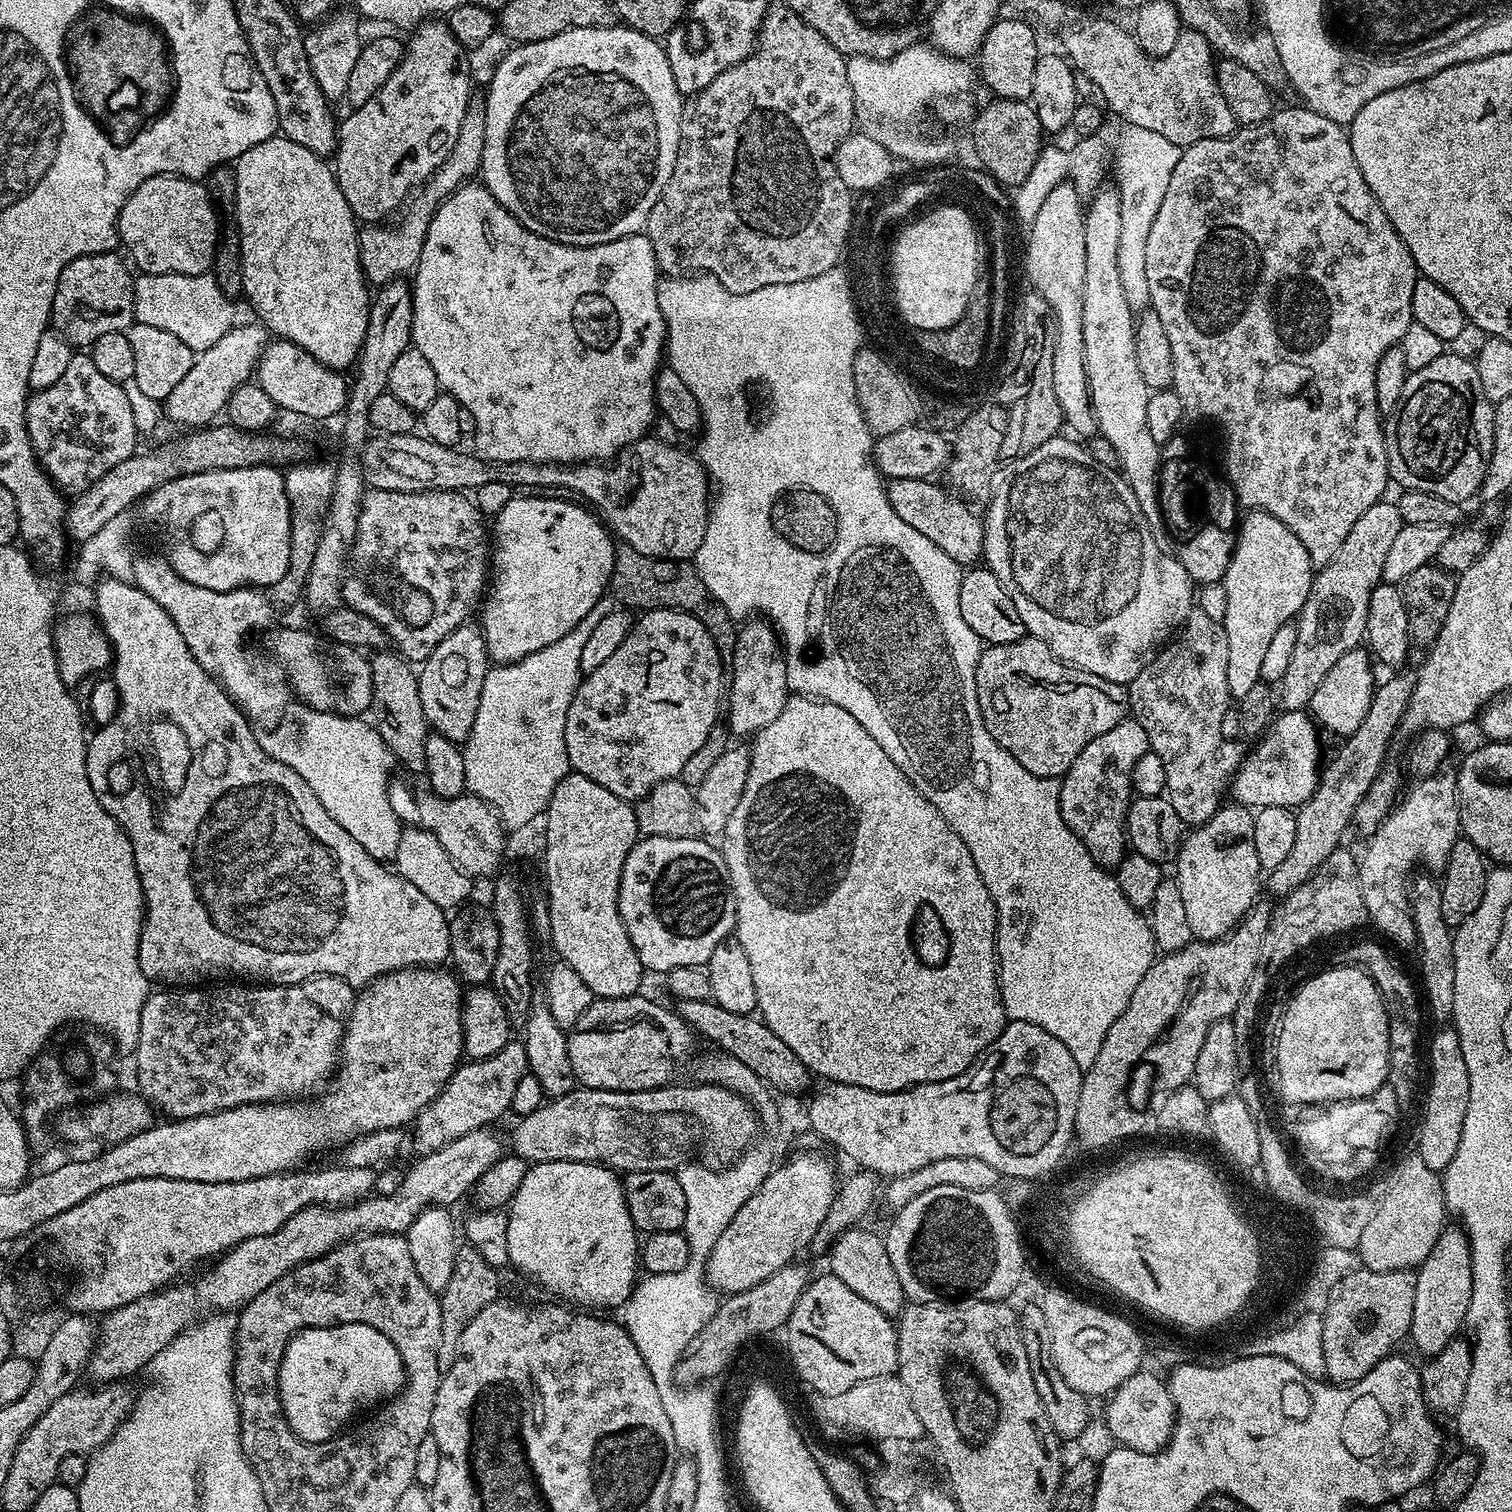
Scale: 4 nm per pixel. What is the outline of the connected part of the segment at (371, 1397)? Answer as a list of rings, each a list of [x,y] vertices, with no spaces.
[[[335,1324],[329,1328],[304,1328],[293,1336],[284,1351],[276,1385],[280,1391],[280,1411],[292,1433],[307,1444],[321,1444],[333,1439],[345,1427],[343,1424],[363,1408],[395,1398],[405,1379],[402,1358],[386,1334],[365,1324]]]

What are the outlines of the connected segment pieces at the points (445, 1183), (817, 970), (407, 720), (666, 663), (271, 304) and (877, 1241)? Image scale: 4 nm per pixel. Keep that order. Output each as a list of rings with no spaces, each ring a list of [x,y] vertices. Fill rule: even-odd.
[[[491,1127],[470,1130],[470,1134],[462,1134],[462,1138],[454,1138],[444,1148],[436,1152],[429,1152],[419,1157],[420,1161],[404,1172],[404,1181],[402,1186],[394,1194],[382,1196],[373,1194],[364,1197],[357,1204],[348,1204],[344,1208],[326,1208],[322,1204],[315,1204],[309,1208],[298,1210],[290,1222],[286,1222],[274,1232],[274,1234],[262,1234],[258,1238],[246,1238],[242,1243],[234,1248],[229,1248],[227,1252],[219,1257],[216,1263],[213,1263],[205,1276],[197,1278],[193,1284],[180,1284],[165,1287],[163,1290],[150,1295],[138,1298],[121,1308],[115,1308],[114,1311],[107,1313],[103,1317],[102,1323],[98,1328],[98,1339],[96,1348],[88,1360],[86,1369],[87,1375],[93,1376],[93,1381],[100,1384],[111,1384],[113,1382],[124,1382],[135,1372],[143,1373],[148,1364],[166,1346],[178,1338],[187,1328],[193,1327],[195,1316],[199,1318],[207,1317],[209,1314],[232,1314],[244,1307],[257,1296],[266,1290],[266,1286],[274,1286],[278,1278],[290,1274],[298,1266],[302,1266],[311,1260],[317,1260],[324,1256],[330,1250],[334,1250],[340,1244],[347,1244],[349,1240],[355,1240],[362,1236],[372,1236],[375,1232],[385,1232],[391,1236],[407,1233],[408,1227],[422,1214],[422,1210],[433,1206],[452,1206],[455,1200],[460,1200],[464,1195],[471,1193],[475,1189],[477,1182],[506,1155],[506,1144],[500,1141],[500,1136]]]
[[[799,694],[789,695],[788,701],[791,704],[804,704],[804,736],[761,736],[755,733],[751,741],[751,760],[749,762],[749,774],[746,778],[745,789],[742,790],[738,806],[734,809],[734,814],[726,822],[725,830],[722,835],[722,851],[728,877],[732,883],[732,893],[736,899],[736,930],[734,939],[740,943],[742,950],[746,950],[746,958],[750,962],[750,970],[754,974],[754,994],[756,995],[756,1012],[759,1019],[764,1021],[765,1026],[778,1034],[790,1050],[798,1059],[808,1067],[809,1073],[813,1077],[821,1076],[819,1079],[833,1084],[849,1084],[850,1086],[862,1086],[866,1090],[875,1092],[905,1092],[907,1088],[913,1088],[919,1084],[929,1084],[930,1082],[946,1082],[946,1078],[954,1078],[958,1074],[966,1071],[981,1054],[988,1049],[990,1042],[1002,1034],[1006,1023],[1004,1014],[1004,1003],[1000,997],[1000,974],[998,971],[998,961],[996,959],[996,907],[986,890],[986,882],[982,882],[982,874],[974,866],[974,858],[970,858],[970,850],[958,834],[942,818],[942,814],[932,803],[924,797],[916,787],[906,778],[906,774],[886,754],[882,746],[876,748],[870,738],[870,730],[862,727],[862,722],[854,718],[847,710],[842,710],[842,706],[834,706],[825,700],[817,700],[810,696],[801,696]]]
[[[376,650],[371,653],[372,706],[371,715],[376,715],[380,737],[392,752],[397,765],[409,768],[418,774],[426,766],[426,738],[430,734],[428,719],[422,710],[420,681],[413,665],[392,650]],[[413,668],[413,672],[412,672]]]
[[[653,608],[641,616],[644,617],[633,623],[622,646],[598,670],[581,679],[566,714],[564,731],[569,769],[629,802],[639,802],[663,780],[679,777],[690,754],[706,742],[710,730],[718,723],[716,715],[722,712],[720,683],[726,680],[714,638],[710,638],[706,626],[696,616],[674,608]]]
[[[274,134],[266,142],[258,146],[250,146],[234,162],[236,168],[236,228],[242,246],[242,282],[244,283],[244,296],[252,303],[256,311],[255,319],[267,329],[273,337],[289,340],[305,348],[318,362],[328,368],[348,370],[355,365],[360,347],[364,344],[366,330],[368,329],[368,310],[370,307],[370,284],[364,277],[363,268],[359,260],[359,234],[356,215],[350,210],[350,202],[346,202],[346,194],[336,181],[333,165],[325,157],[315,156],[306,146],[298,146],[298,142],[287,140],[283,134]]]
[[[864,1226],[847,1228],[846,1231],[832,1243],[826,1253],[828,1259],[827,1271],[836,1276],[858,1298],[866,1298],[870,1306],[878,1306],[882,1314],[889,1318],[899,1317],[906,1307],[906,1297],[902,1290],[902,1282],[898,1282],[898,1274],[894,1274],[894,1266],[890,1266],[890,1254],[886,1254],[886,1246],[879,1235],[867,1232]]]

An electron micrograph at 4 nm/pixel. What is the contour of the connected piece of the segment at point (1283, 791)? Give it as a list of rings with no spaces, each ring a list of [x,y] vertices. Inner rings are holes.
[[[1281,711],[1273,719],[1269,729],[1263,736],[1255,741],[1256,749],[1249,751],[1240,764],[1230,785],[1230,796],[1233,801],[1239,802],[1243,807],[1259,810],[1266,806],[1282,806],[1293,810],[1299,809],[1315,794],[1319,784],[1322,769],[1320,760],[1320,736],[1318,725],[1307,711],[1298,712]]]

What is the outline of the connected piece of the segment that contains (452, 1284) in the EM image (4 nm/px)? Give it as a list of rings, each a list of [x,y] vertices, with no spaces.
[[[467,1246],[457,1247],[454,1254],[454,1270],[450,1273],[450,1282],[446,1282],[446,1290],[439,1293],[442,1306],[442,1342],[438,1346],[438,1370],[442,1374],[448,1372],[450,1366],[454,1366],[456,1351],[466,1326],[470,1326],[470,1322],[474,1322],[474,1317],[481,1310],[486,1310],[486,1306],[490,1306],[490,1302],[494,1302],[501,1295],[500,1280],[496,1276],[499,1276],[497,1269],[492,1268],[490,1262],[486,1262],[486,1258],[482,1258],[482,1254],[478,1254],[478,1250]]]

